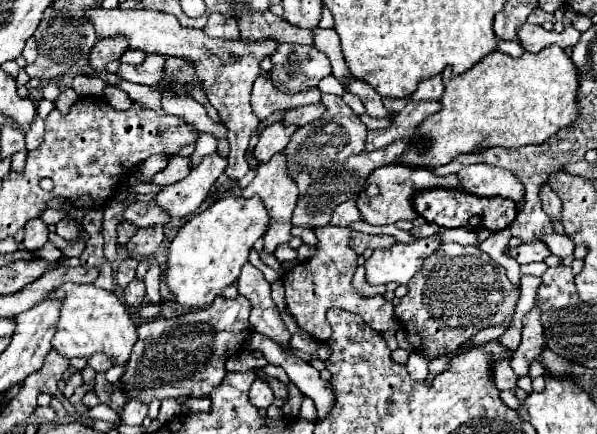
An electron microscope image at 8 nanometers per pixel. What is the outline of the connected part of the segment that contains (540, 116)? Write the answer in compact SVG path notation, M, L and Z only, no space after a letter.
M556 45L540 53L524 53L518 59L496 51L462 75L444 69L442 81L442 107L416 129L416 139L410 141L402 155L408 165L436 169L450 163L458 153L474 153L496 145L518 149L530 143L544 143L578 115L578 73L572 59Z

